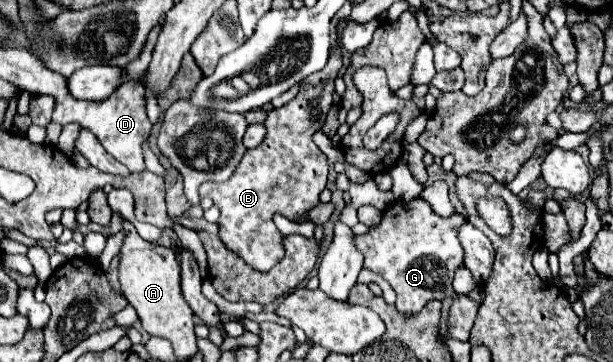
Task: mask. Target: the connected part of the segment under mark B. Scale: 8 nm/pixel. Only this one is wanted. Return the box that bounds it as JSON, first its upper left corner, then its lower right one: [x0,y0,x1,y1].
[199,20,343,270]

